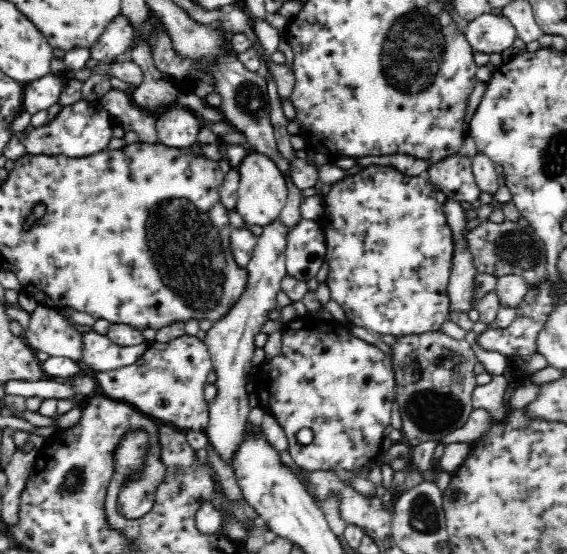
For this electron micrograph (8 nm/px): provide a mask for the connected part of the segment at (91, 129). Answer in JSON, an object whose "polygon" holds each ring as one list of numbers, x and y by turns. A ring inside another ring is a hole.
{"polygon":[[82,99,73,105,62,107,59,116,53,122,33,128,20,141,25,145,28,154,47,155,49,157,65,155,69,158,83,158,107,149,107,144,112,138,113,126,113,117,99,100,87,102],[67,126,81,126,81,128,69,130]]}

